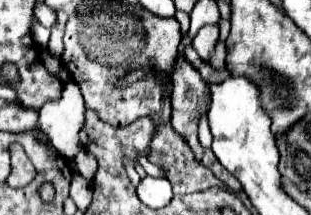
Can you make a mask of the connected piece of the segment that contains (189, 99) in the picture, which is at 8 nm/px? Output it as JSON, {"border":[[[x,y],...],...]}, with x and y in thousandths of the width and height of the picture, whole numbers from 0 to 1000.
{"border":[[[569,256],[563,265],[563,293],[556,293],[556,423],[550,423],[550,479],[556,479],[556,535],[550,535],[550,591],[563,600],[563,619],[576,619],[595,665],[614,684],[621,721],[627,721],[627,749],[640,749],[653,777],[666,777],[672,795],[685,795],[685,814],[698,833],[711,833],[717,851],[730,851],[749,888],[768,888],[768,842],[704,758],[704,740],[691,730],[691,712],[678,693],[659,693],[646,665],[640,665],[640,637],[633,637],[633,591],[640,591],[640,544],[653,526],[672,516],[672,479],[678,479],[678,414],[672,395],[653,377],[646,340],[621,312],[621,293],[595,265],[595,256]]]}

